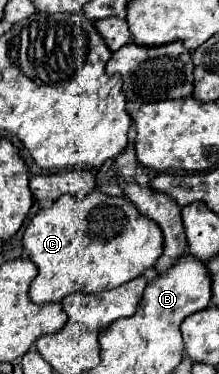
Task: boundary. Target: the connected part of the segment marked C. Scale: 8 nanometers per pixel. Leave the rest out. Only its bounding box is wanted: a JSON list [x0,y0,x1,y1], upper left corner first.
[23,169,163,303]

